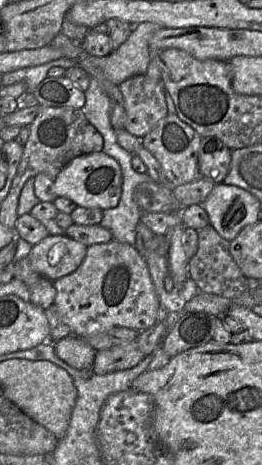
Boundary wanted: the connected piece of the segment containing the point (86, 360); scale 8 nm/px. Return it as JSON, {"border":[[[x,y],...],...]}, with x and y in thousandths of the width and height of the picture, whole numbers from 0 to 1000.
{"border":[[[263,720],[206,740],[214,763],[298,796],[351,796],[366,753],[317,727]]]}

